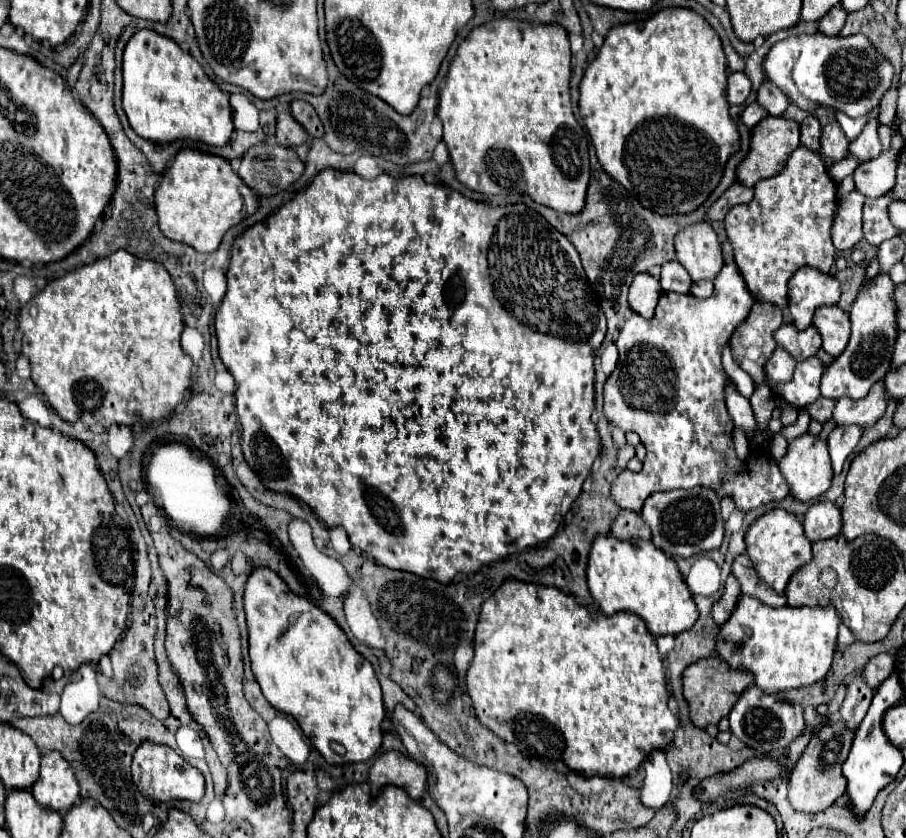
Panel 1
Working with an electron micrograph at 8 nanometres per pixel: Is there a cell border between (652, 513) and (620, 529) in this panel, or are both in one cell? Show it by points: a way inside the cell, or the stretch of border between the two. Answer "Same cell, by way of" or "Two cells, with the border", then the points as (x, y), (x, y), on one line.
Two cells, with the border (640, 512), (643, 521), (647, 523), (647, 525), (650, 527), (650, 530), (652, 531), (651, 540)

